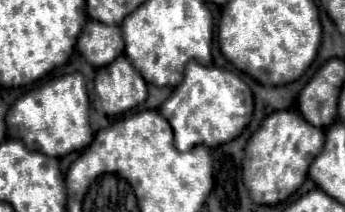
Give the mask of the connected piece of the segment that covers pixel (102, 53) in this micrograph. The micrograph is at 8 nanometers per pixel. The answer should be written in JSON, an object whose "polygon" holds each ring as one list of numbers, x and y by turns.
{"polygon":[[88,21,78,37,76,49,90,65,108,65,110,61,114,61,114,57,124,53,122,31,118,25,102,25,100,21]]}

